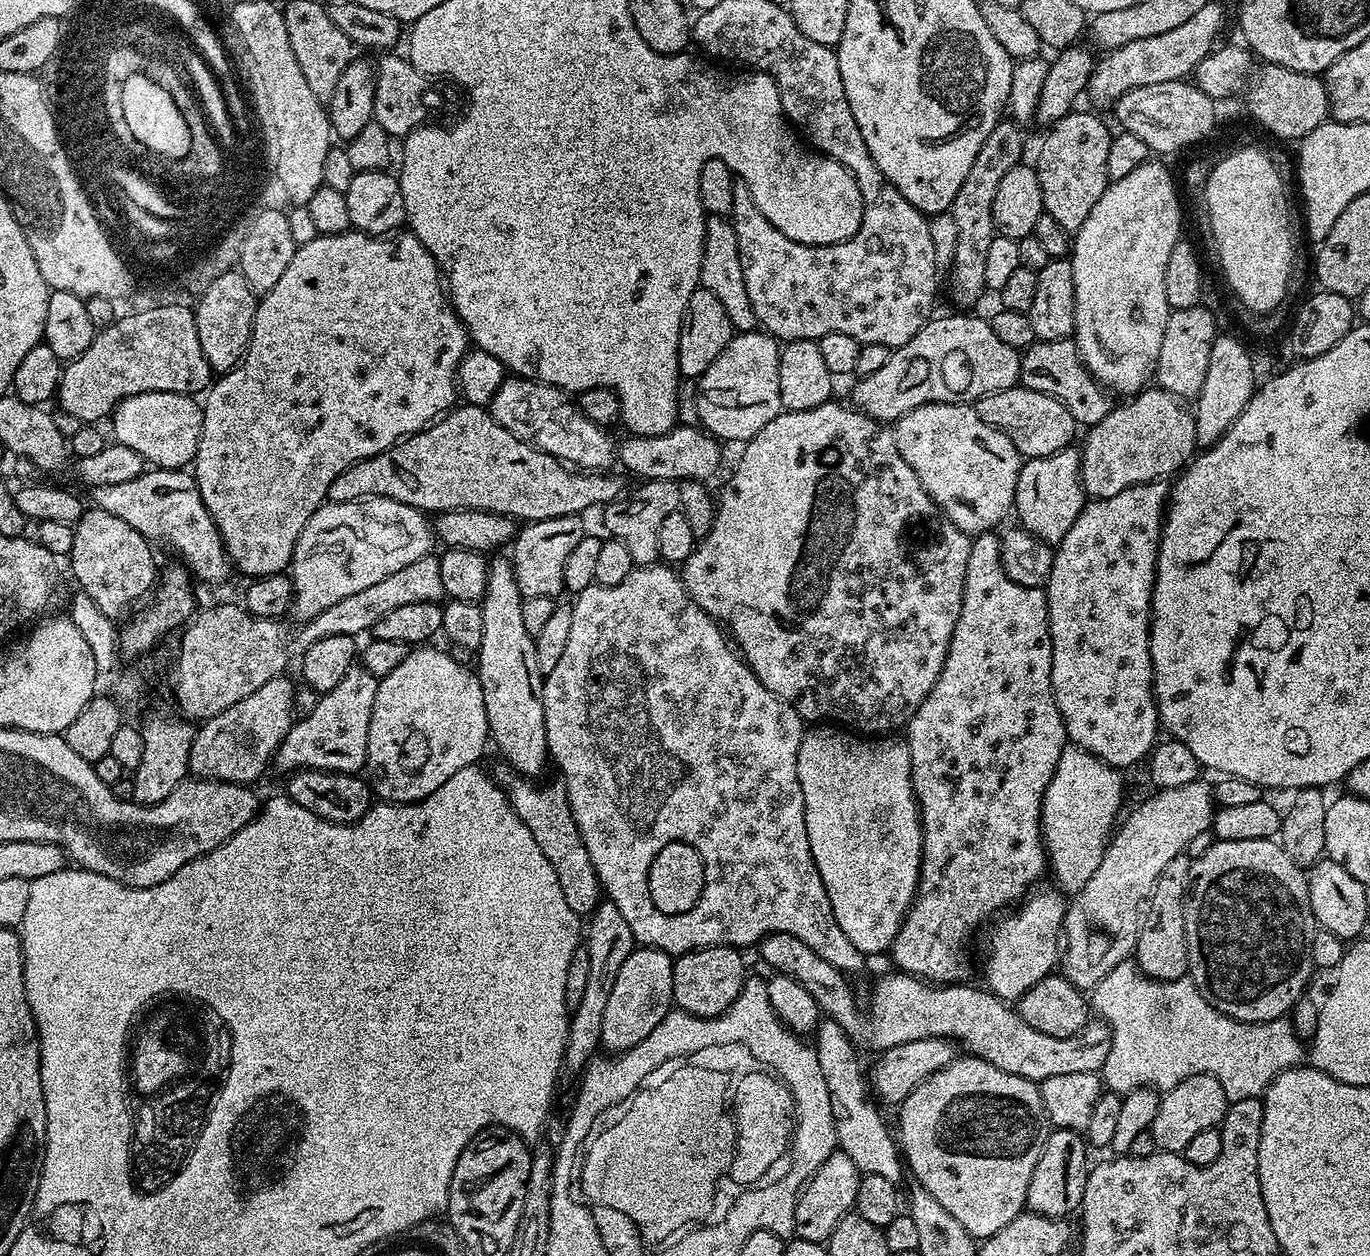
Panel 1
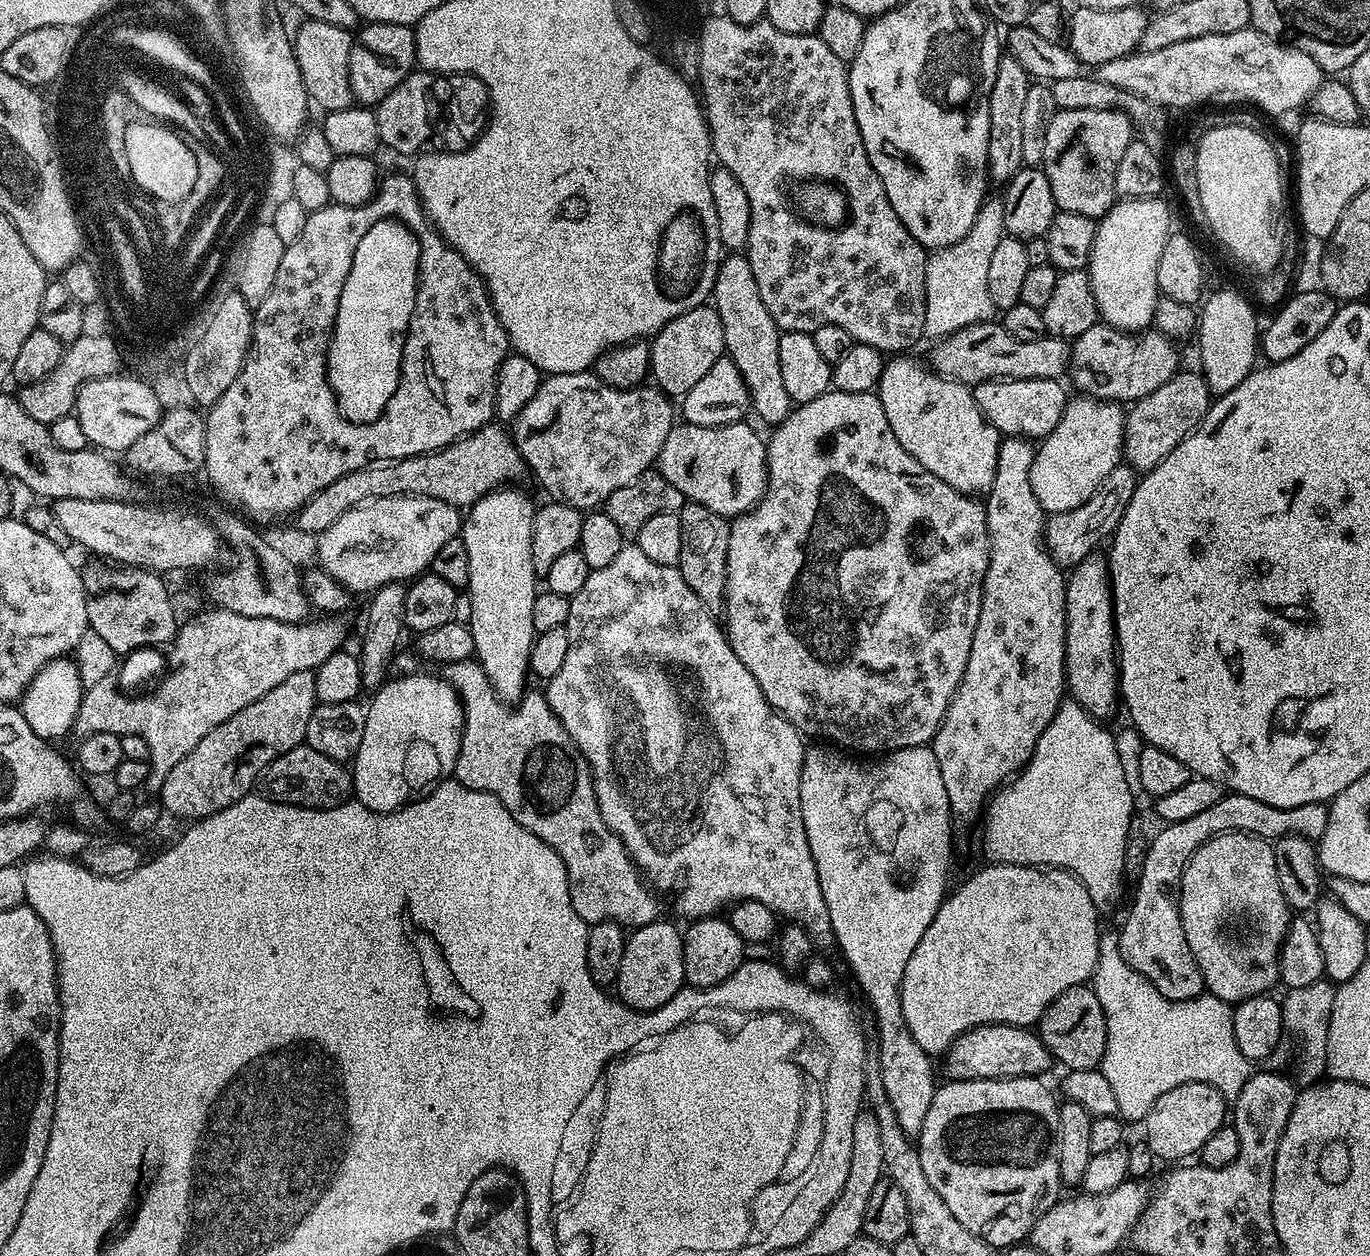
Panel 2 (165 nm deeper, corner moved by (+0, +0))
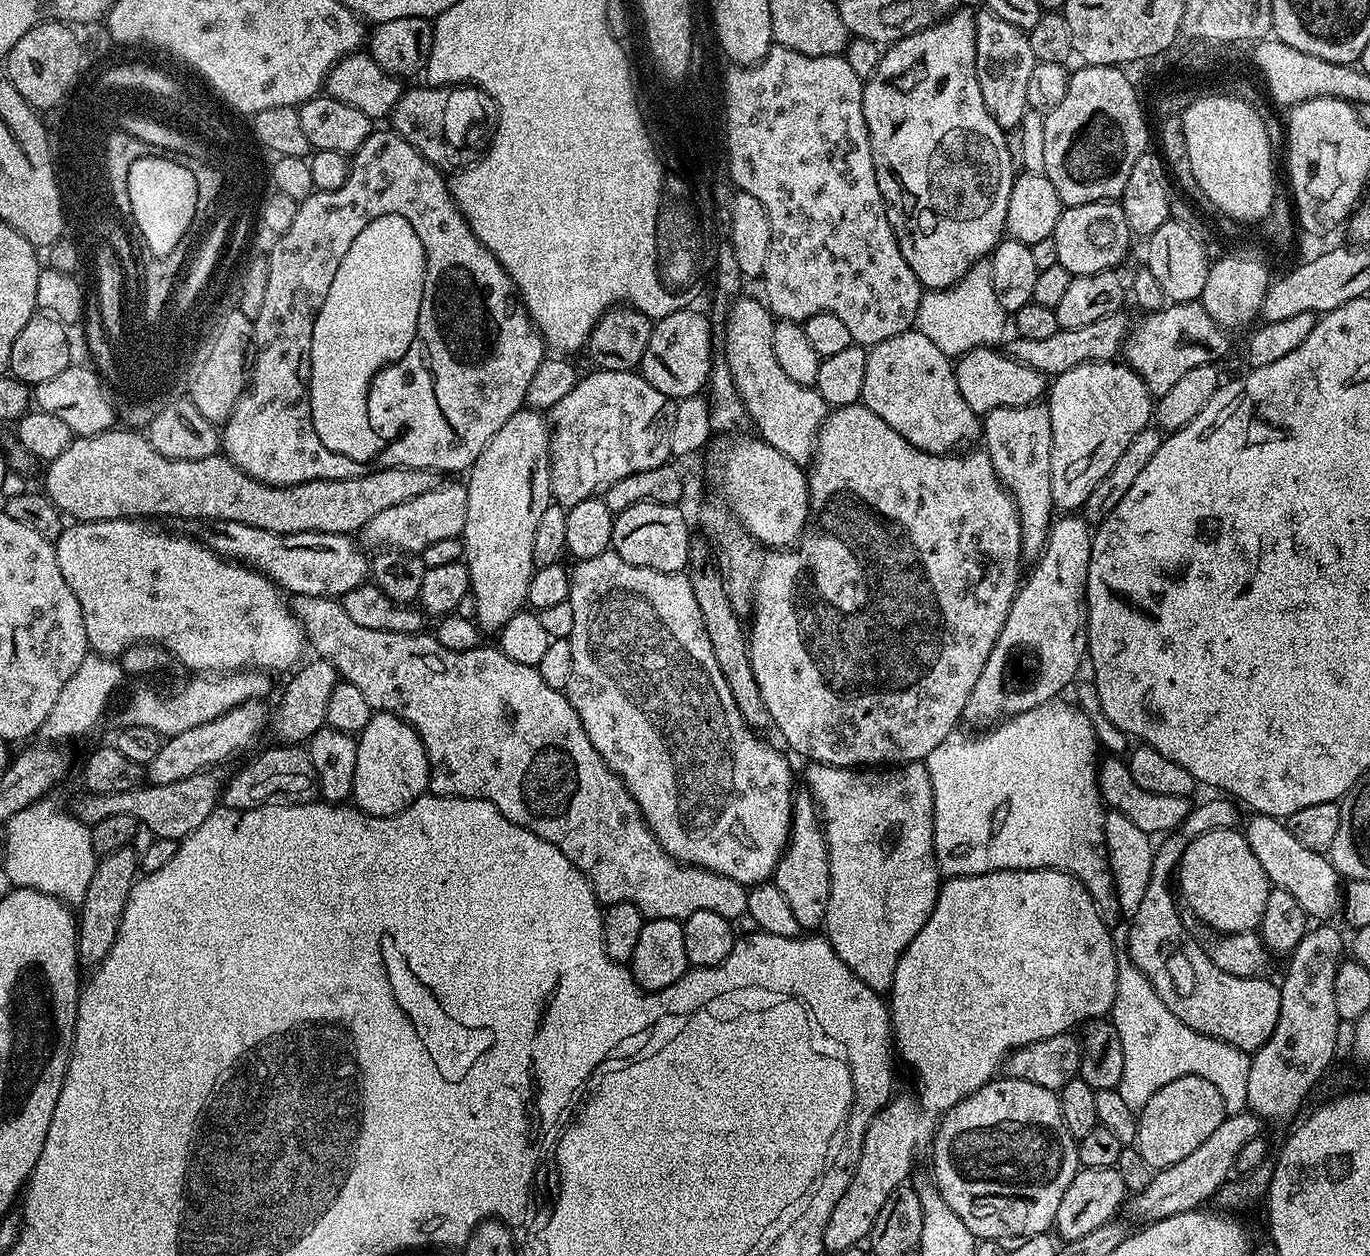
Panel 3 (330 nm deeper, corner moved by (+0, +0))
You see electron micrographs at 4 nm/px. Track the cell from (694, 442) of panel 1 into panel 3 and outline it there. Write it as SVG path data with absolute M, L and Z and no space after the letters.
M744 434L725 435L718 444L712 448L713 480L720 486L723 503L728 505L733 514L740 520L742 526L761 545L769 544L772 550L784 550L795 545L803 536L805 527L810 519L808 514L808 478L805 469L795 464L782 450L774 450L766 441Z

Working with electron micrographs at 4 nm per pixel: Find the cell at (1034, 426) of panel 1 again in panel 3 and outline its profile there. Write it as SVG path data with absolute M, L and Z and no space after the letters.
M983 346L962 353L955 361L956 381L962 398L966 398L966 406L977 414L983 414L999 408L1014 406L1030 406L1041 403L1050 388L1049 377L1043 372L1034 370L1034 366L1026 366L1018 362L1015 356L1009 356L992 346Z

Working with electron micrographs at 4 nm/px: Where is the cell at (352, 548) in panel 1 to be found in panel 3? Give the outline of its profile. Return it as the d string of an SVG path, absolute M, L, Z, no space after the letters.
M448 482L441 483L440 487L430 490L426 494L418 494L418 498L414 498L410 502L402 502L398 506L390 506L390 510L382 510L382 514L374 514L374 518L370 518L368 525L362 529L362 536L365 536L372 544L380 544L376 546L383 546L388 550L399 550L401 552L415 552L420 553L426 550L426 546L430 546L430 542L439 542L442 538L454 538L460 536L464 531L464 523L466 522L466 498L468 497L467 487L463 483L448 484Z

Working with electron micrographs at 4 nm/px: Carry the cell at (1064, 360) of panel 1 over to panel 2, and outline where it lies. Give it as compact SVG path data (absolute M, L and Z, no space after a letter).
M1098 322L1071 341L1067 375L1072 376L1077 393L1092 396L1095 400L1110 400L1128 406L1154 394L1158 386L1176 375L1181 367L1176 344L1173 337L1159 330L1123 332Z

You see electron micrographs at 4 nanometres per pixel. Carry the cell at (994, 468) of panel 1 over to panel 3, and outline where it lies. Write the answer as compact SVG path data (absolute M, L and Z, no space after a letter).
M909 330L894 338L886 338L886 342L878 342L868 348L866 358L866 382L862 382L860 399L886 426L898 430L906 442L913 444L923 452L933 452L935 456L955 453L963 449L972 439L982 432L981 417L970 406L966 406L966 398L962 398L956 381L956 369L953 361L942 350L934 346L926 335L917 330Z

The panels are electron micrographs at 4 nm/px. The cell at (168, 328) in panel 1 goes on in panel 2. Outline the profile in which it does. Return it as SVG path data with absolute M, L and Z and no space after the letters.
M108 334L102 337L79 336L77 340L71 341L65 347L58 366L54 366L54 370L50 370L46 378L19 389L18 399L22 410L26 410L30 418L35 418L38 422L49 426L58 422L58 418L73 415L76 394L81 386L91 380L115 376L121 371L120 348L111 338L112 336Z

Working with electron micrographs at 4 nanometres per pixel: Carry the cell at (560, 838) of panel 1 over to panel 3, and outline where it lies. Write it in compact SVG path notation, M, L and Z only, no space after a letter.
M292 596L290 600L292 613L296 615L296 620L304 627L304 635L317 657L330 666L336 668L336 675L341 681L358 686L359 692L366 697L366 702L376 712L389 712L398 718L402 718L406 723L415 728L417 734L422 738L424 749L428 755L428 792L433 796L463 796L466 800L488 800L512 824L522 826L538 838L558 846L566 858L576 867L585 878L592 883L592 889L601 905L607 906L618 902L630 902L638 906L638 910L645 918L657 920L658 918L670 918L671 920L684 921L690 918L690 914L698 914L698 910L714 910L714 914L722 914L722 918L733 922L739 921L739 916L743 917L747 910L747 898L749 889L745 885L734 882L734 878L726 878L718 875L717 872L707 872L704 868L695 868L692 864L682 864L676 860L656 841L654 833L648 829L648 823L644 821L644 816L640 813L640 807L634 802L634 798L626 790L626 786L621 782L620 777L608 769L608 763L594 750L574 706L568 700L564 692L554 690L546 686L539 667L531 668L525 664L514 662L514 658L508 656L507 651L496 648L484 648L477 646L470 650L455 652L446 650L436 641L432 634L398 634L397 632L383 632L382 630L366 630L366 626L358 626L358 622L353 622L350 614L346 614L343 603L339 599L331 596Z

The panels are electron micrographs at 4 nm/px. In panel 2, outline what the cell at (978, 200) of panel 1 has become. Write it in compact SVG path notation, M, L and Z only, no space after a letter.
M1001 55L998 74L994 74L994 90L990 90L990 138L988 139L988 178L993 185L1007 185L1024 164L1022 158L1022 109L1026 103L1026 90L1033 81L1022 70L1018 58Z

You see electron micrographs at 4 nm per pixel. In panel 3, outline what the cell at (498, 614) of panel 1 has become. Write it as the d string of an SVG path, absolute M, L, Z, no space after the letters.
M521 410L515 412L486 442L482 454L473 462L467 473L466 522L462 539L464 541L464 560L470 574L470 594L476 603L475 623L485 633L503 629L528 603L530 578L534 571L534 530L542 519L546 506L553 503L548 469L548 442L550 424L539 411Z

